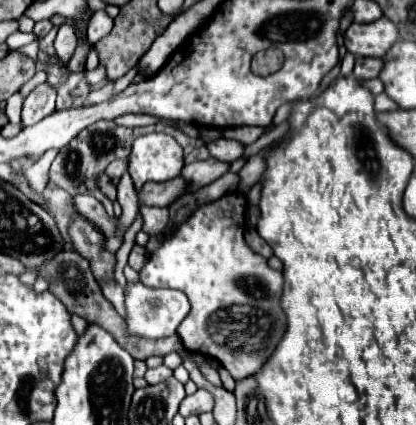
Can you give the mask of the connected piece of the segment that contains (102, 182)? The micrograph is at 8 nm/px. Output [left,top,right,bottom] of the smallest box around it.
[95,173,117,201]

